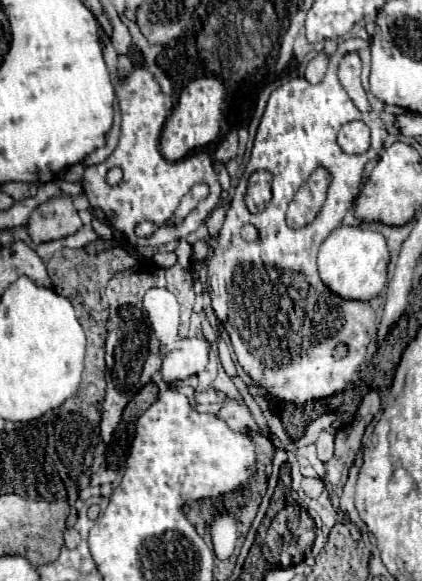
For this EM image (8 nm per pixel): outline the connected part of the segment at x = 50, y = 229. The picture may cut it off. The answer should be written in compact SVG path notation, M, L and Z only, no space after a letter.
M55 197L43 205L39 205L27 223L27 231L33 243L45 243L63 239L67 235L77 233L83 227L77 209L73 207L71 197Z

